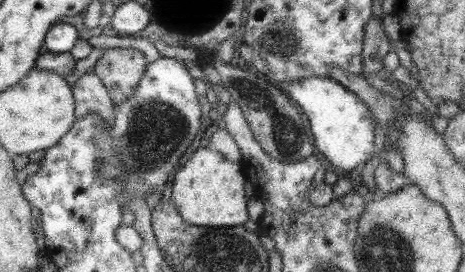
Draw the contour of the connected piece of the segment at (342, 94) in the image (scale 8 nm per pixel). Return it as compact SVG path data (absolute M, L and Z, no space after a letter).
M320 77L291 81L282 88L293 103L306 113L316 148L334 168L351 172L373 158L374 121L370 109L356 94L331 78Z

